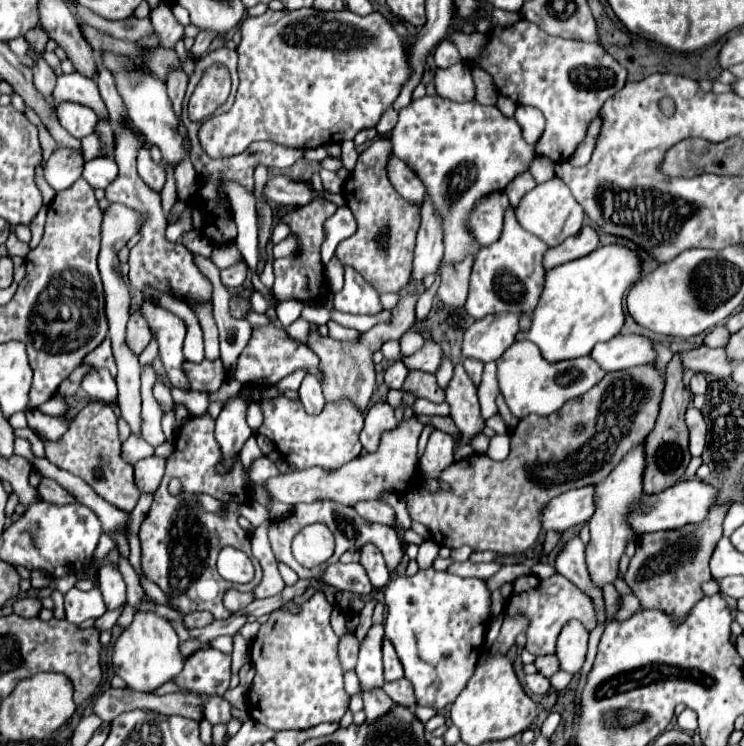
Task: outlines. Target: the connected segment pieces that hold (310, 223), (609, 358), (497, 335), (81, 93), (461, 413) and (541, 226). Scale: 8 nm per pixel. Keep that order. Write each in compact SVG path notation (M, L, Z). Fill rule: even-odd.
M313 199L311 203L297 207L295 211L287 213L283 217L283 223L291 227L291 233L299 235L299 253L293 259L275 259L273 261L273 271L275 271L275 285L273 293L279 303L291 299L291 297L311 297L317 303L323 303L325 295L325 277L323 277L323 263L319 255L319 247L325 239L323 233L323 221L335 213L337 205L327 201L327 199Z
M617 335L611 341L597 343L589 353L591 359L603 367L603 371L619 371L655 359L651 341L641 335Z
M499 313L489 315L481 321L475 321L467 331L463 339L463 359L477 359L481 363L497 361L507 347L515 343L515 335L519 333L519 317L513 313Z
M77 73L57 75L57 85L55 85L53 97L55 97L57 103L75 101L75 103L87 105L99 117L107 117L107 109L105 109L105 103L101 99L101 95L99 95L97 83L83 77L83 75L77 75Z
M457 363L453 377L445 389L445 401L449 403L449 417L455 421L457 429L463 433L465 441L469 441L475 433L483 431L485 421L479 415L477 387L465 373L463 365Z
M553 177L553 179L545 181L545 183L539 183L535 189L527 191L521 197L519 205L515 207L515 217L517 217L519 225L525 231L537 235L549 247L557 247L567 237L575 235L581 229L581 225L583 225L583 209L575 201L575 197L571 195L569 187L559 177Z

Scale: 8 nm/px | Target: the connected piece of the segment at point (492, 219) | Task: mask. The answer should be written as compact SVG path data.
M503 191L491 193L481 201L477 201L469 225L473 235L483 247L499 241L499 235L503 233L503 215L507 207L509 207L509 199Z

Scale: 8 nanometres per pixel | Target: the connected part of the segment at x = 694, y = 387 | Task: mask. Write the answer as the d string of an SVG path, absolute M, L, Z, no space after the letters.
M701 373L693 375L691 383L689 383L689 389L691 389L693 395L705 395L705 391L707 391L707 379L705 379L705 375L701 375Z

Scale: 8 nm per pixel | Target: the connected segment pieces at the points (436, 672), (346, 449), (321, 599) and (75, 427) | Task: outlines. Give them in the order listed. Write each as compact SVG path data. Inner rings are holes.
M431 567L425 571L417 571L413 577L395 577L385 589L385 605L385 637L393 643L399 661L403 663L405 677L415 689L417 705L433 709L443 709L451 705L473 675L475 663L483 649L491 605L491 593L485 585L485 579L463 579L457 575L449 575L447 571L437 573Z
M275 397L261 401L263 411L263 425L257 429L257 433L267 435L281 457L285 457L287 463L295 465L295 469L307 469L307 467L323 467L323 469L337 469L345 465L347 461L359 457L361 443L359 433L363 429L363 415L353 409L353 405L345 403L327 403L321 415L307 415L303 405L299 401L289 401L287 397Z
M315 591L305 603L299 603L299 611L291 613L283 607L269 613L269 619L259 627L257 637L251 643L251 663L255 667L255 679L249 687L249 715L257 723L269 729L309 729L319 723L337 723L349 705L349 695L343 689L343 671L337 659L339 637L331 627L333 605L323 591Z
M91 401L71 419L71 425L63 437L59 437L57 441L49 441L43 437L39 439L45 445L45 457L53 465L87 481L87 485L91 485L97 495L101 495L105 501L109 501L117 509L123 509L129 513L133 511L139 499L139 491L133 483L133 467L121 457L117 415L111 405L103 401Z

